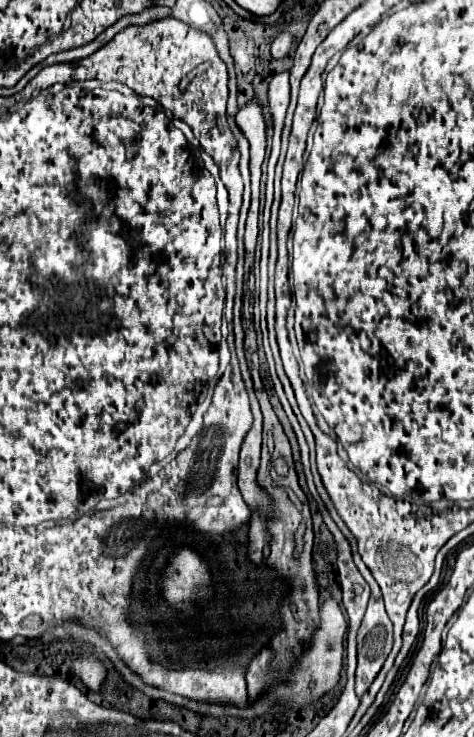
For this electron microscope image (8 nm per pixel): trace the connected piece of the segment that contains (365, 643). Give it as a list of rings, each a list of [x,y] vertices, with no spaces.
[[[350,535],[348,539],[350,539],[350,543],[352,543],[354,563],[358,565],[358,569],[360,569],[360,573],[362,573],[362,577],[368,581],[368,585],[370,585],[370,589],[372,589],[370,603],[368,603],[368,609],[366,609],[364,621],[362,621],[362,625],[360,625],[360,629],[358,629],[358,669],[356,669],[356,695],[358,695],[358,697],[362,697],[362,695],[368,691],[368,687],[372,685],[372,681],[376,679],[378,671],[382,669],[382,665],[384,665],[384,661],[386,661],[386,657],[388,657],[388,653],[390,653],[390,649],[392,649],[392,621],[388,619],[388,615],[386,615],[386,611],[384,611],[384,601],[382,601],[382,593],[380,593],[378,583],[374,581],[374,577],[372,577],[372,575],[370,575],[370,571],[368,571],[368,567],[362,563],[362,559],[360,559],[360,555],[358,555],[358,549],[356,549],[356,539],[354,539],[352,535]]]

